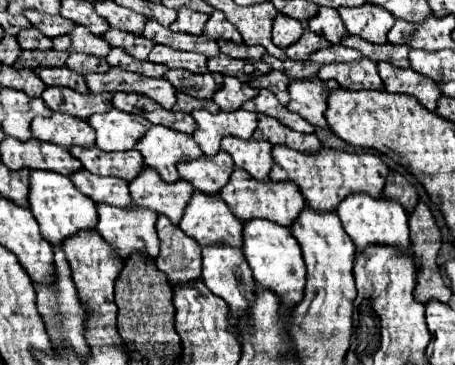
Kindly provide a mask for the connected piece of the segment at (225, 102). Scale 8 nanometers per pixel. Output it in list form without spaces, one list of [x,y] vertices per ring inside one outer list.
[[[224,77],[222,89],[214,95],[214,103],[220,107],[220,111],[236,111],[246,101],[254,99],[258,91],[250,87],[248,83],[240,83],[240,79],[228,79]]]

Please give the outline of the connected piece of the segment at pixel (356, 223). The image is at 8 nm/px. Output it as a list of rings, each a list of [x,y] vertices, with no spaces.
[[[358,193],[358,195],[350,195],[348,199],[344,199],[336,213],[342,221],[344,231],[350,235],[350,239],[356,247],[356,255],[360,255],[368,245],[392,245],[392,247],[398,247],[402,251],[410,247],[408,213],[396,201],[390,201],[384,197],[372,199],[370,195]]]

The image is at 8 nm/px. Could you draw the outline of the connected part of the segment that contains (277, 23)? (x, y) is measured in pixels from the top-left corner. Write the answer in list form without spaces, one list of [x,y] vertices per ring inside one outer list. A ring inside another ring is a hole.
[[[278,15],[274,19],[274,31],[272,31],[272,37],[274,37],[274,45],[276,47],[282,47],[286,49],[288,45],[296,43],[304,33],[304,25],[300,21],[294,21],[294,19],[284,19],[284,15]]]

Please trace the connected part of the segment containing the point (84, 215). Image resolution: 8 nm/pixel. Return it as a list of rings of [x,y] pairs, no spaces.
[[[32,171],[30,173],[30,209],[40,225],[40,233],[50,245],[62,245],[68,235],[76,235],[78,231],[86,231],[96,227],[98,213],[92,199],[84,199],[72,181],[64,175],[48,173],[48,171]]]

